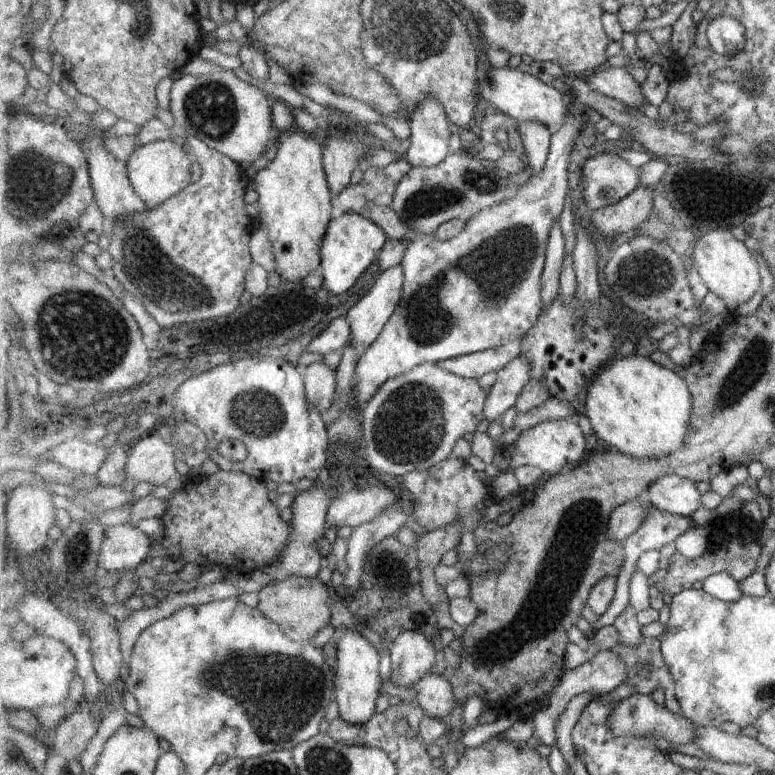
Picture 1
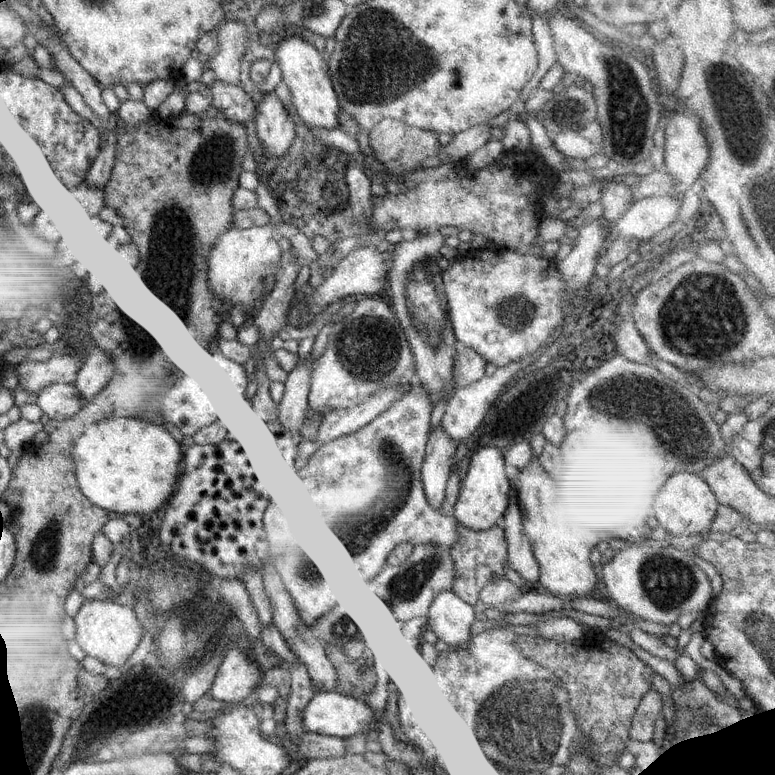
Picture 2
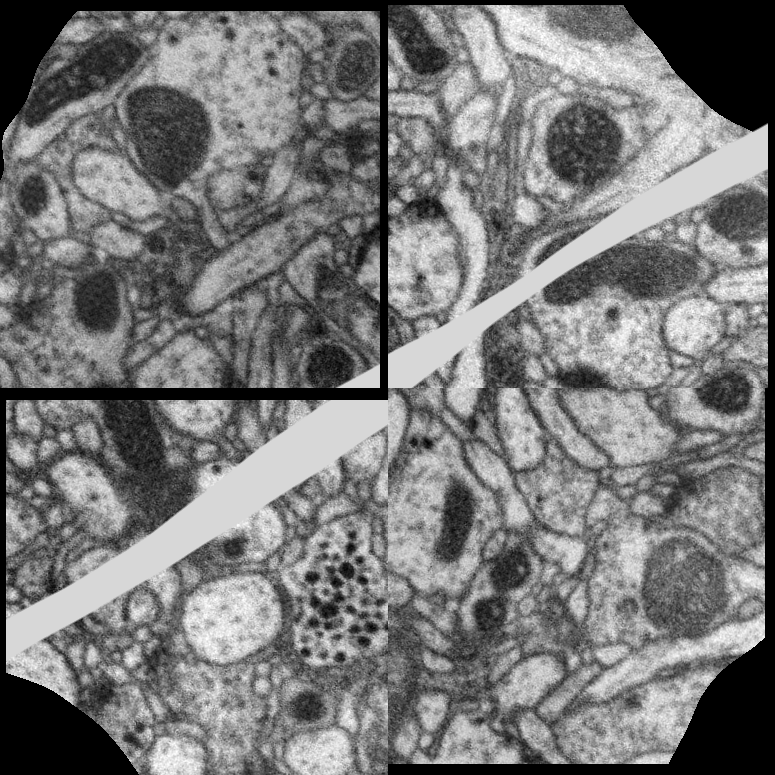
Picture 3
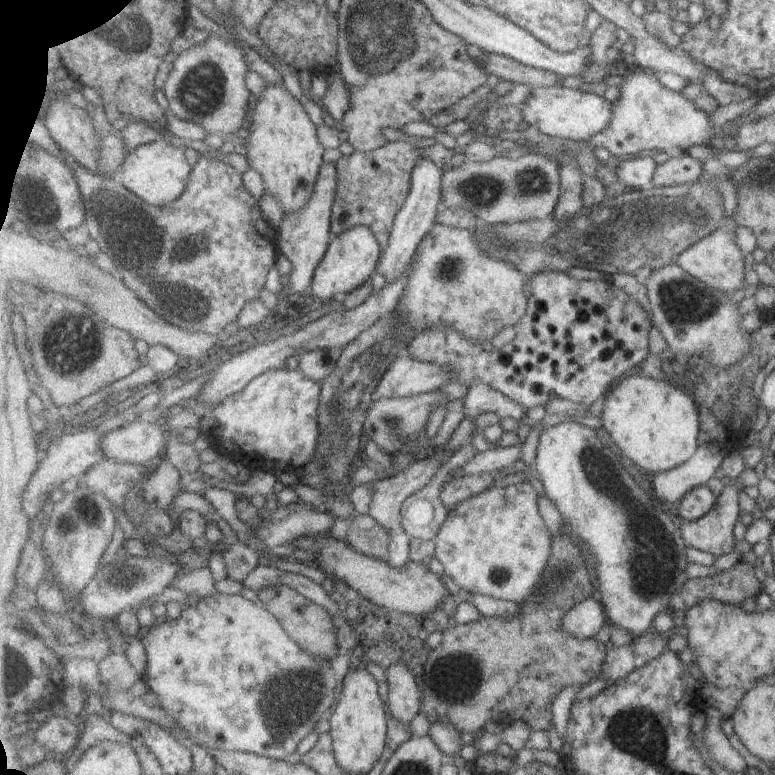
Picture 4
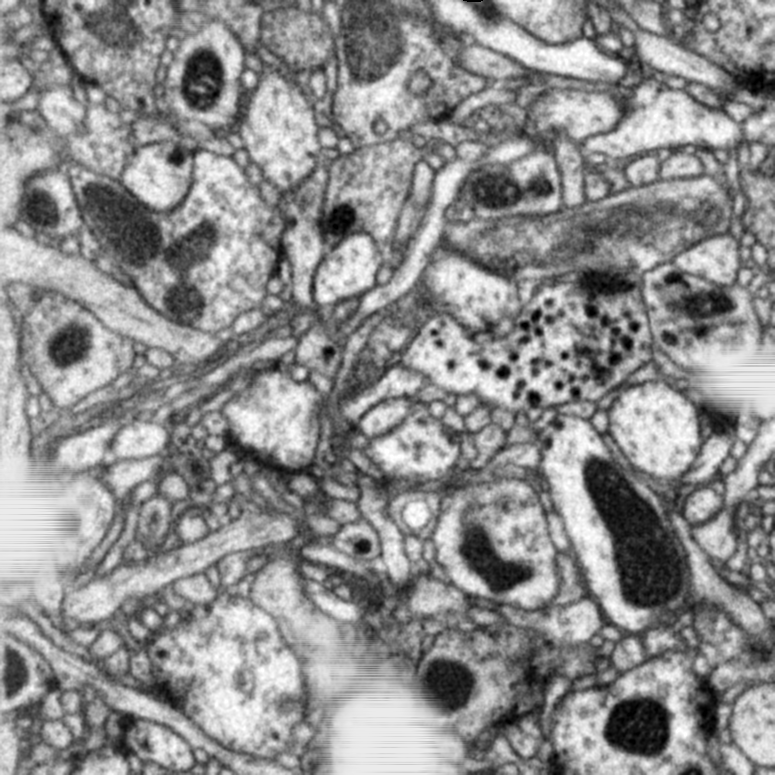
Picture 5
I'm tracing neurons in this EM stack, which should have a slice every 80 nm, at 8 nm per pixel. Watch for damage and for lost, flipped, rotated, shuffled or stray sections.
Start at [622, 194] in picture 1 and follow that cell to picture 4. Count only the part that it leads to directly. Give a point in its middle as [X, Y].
[638, 173]

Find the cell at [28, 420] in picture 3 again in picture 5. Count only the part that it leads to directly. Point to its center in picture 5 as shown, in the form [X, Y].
[632, 652]

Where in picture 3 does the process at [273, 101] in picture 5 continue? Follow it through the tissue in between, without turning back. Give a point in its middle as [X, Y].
[622, 425]

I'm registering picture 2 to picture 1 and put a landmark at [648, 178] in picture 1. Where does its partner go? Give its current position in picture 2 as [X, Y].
[207, 686]

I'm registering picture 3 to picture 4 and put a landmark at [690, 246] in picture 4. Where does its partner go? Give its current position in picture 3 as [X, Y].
[352, 741]

